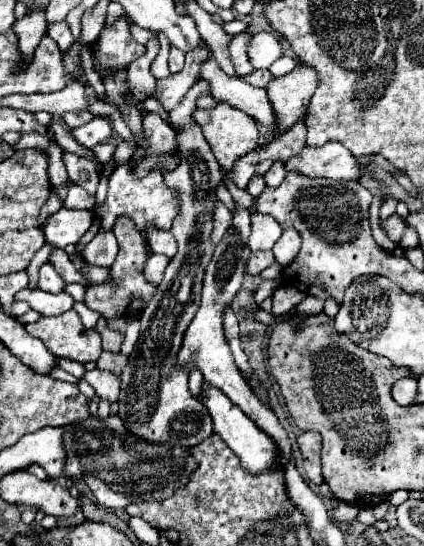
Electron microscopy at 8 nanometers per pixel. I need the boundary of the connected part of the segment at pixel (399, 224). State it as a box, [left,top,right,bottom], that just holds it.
[383,214,407,242]

